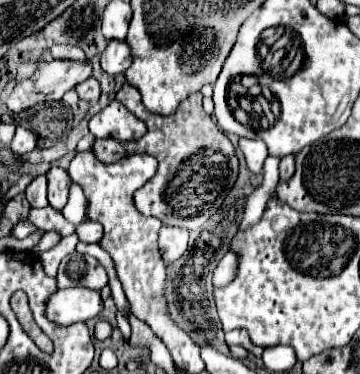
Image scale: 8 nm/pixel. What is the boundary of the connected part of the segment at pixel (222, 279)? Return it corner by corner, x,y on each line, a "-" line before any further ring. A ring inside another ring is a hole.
229,250
223,260
217,264
215,274
213,274
213,286
215,288
223,288
227,286
231,280
235,280
235,268
239,266
239,256
235,256
233,250

